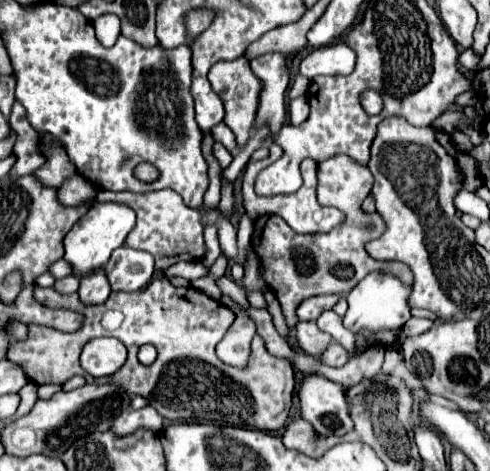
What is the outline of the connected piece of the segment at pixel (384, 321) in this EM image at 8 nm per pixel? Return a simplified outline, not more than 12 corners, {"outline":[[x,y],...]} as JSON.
{"outline":[[370,272],[350,294],[344,326],[402,330],[410,286]]}

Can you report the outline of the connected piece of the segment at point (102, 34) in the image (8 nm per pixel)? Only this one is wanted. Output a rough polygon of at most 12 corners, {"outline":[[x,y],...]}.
{"outline":[[114,14],[92,20],[96,38],[110,48],[120,36],[120,20]]}

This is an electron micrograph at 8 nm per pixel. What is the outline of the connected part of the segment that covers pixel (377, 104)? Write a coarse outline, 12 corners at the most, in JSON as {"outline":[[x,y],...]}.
{"outline":[[374,90],[362,94],[362,106],[368,114],[382,110],[382,98]]}

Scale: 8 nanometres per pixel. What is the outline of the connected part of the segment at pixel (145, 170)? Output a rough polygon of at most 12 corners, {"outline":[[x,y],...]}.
{"outline":[[138,164],[136,176],[154,182],[158,176],[150,164]]}

